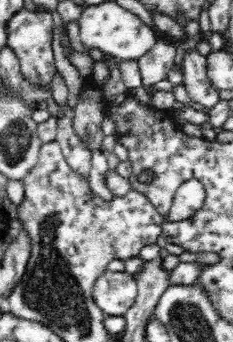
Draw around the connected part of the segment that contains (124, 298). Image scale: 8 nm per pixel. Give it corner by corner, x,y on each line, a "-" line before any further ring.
106,270
94,282
91,297
100,312
123,316
136,300
136,279
126,272

